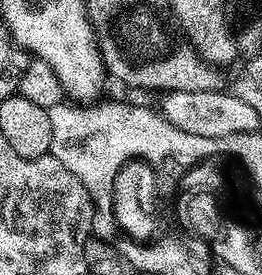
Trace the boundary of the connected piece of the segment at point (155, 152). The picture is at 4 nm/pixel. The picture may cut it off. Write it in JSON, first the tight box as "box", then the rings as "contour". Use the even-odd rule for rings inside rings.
{"box":[49,101,173,241],"contour":[[[66,101],[49,110],[49,154],[63,165],[63,169],[75,173],[93,198],[93,235],[113,241],[119,235],[112,207],[112,186],[115,185],[116,174],[129,160],[153,161],[160,157],[169,145],[173,127],[154,108],[152,111],[149,107],[136,107],[133,103],[101,102],[74,105]]]}

